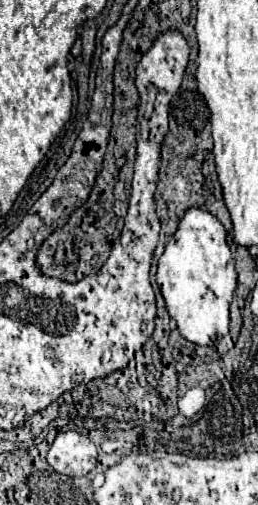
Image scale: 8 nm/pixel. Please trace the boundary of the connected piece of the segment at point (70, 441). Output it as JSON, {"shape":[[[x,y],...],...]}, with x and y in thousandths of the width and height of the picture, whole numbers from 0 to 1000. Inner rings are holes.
{"shape":[[[291,853],[229,857],[213,877],[182,897],[182,917],[244,941],[314,945],[368,929],[376,917],[376,885]]]}

